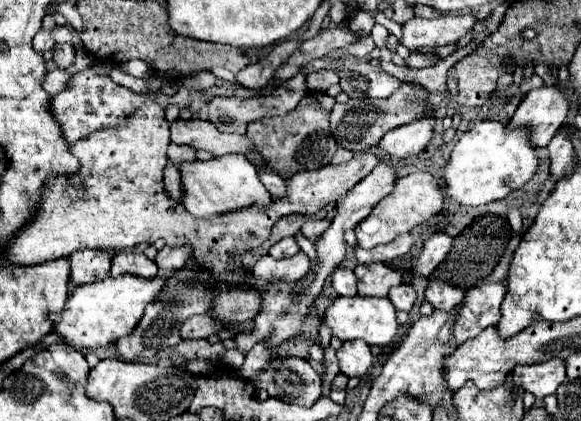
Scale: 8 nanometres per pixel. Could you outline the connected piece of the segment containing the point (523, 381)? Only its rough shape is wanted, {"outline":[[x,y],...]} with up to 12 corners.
{"outline":[[565,363],[519,365],[513,391],[537,399],[553,395],[563,383]]}

